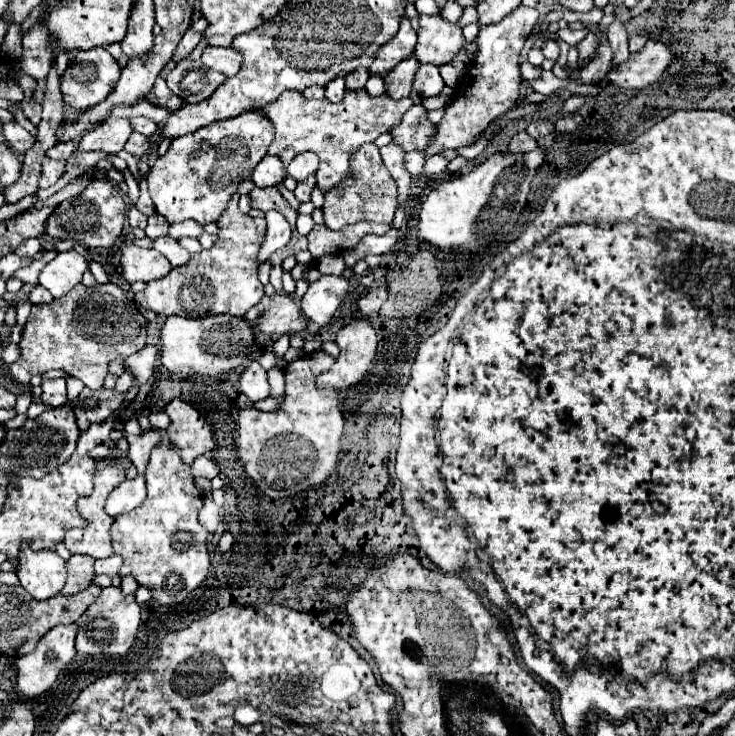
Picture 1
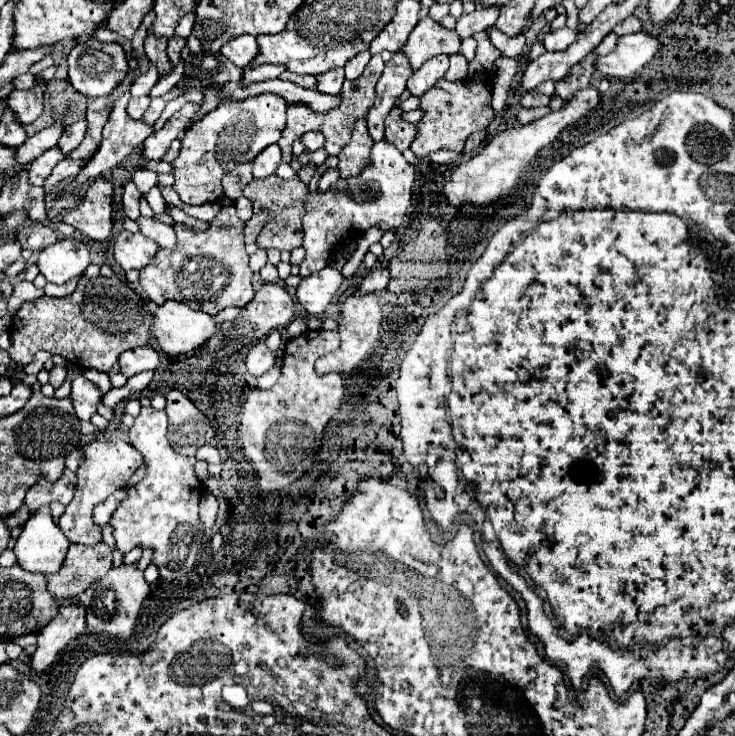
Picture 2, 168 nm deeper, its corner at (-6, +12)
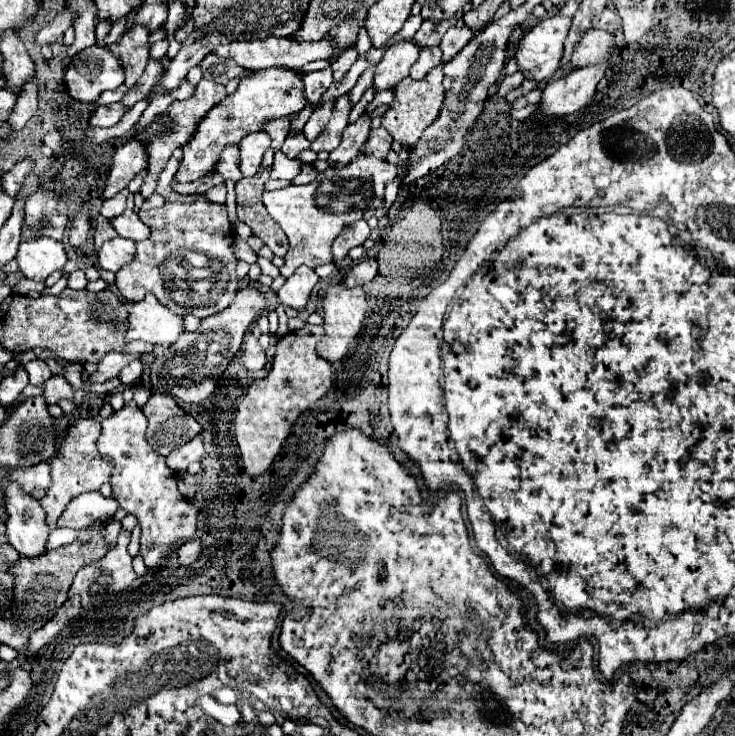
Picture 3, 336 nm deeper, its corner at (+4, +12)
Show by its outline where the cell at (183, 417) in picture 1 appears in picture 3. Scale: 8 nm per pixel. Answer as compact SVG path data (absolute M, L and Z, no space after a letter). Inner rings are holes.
M154 393L142 411L150 421L146 433L148 443L164 457L192 441L202 431L200 423L184 409L180 409L166 393Z

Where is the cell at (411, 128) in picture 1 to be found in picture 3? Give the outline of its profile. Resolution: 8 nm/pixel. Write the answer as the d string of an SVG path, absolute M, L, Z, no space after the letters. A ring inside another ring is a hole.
M384 127L372 129L370 131L370 139L366 141L366 145L362 145L362 153L376 155L380 159L384 159L390 149L392 149L392 137Z

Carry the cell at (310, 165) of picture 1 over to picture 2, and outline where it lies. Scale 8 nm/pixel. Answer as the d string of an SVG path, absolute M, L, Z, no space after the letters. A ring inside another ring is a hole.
M308 131L304 137L302 137L302 143L306 149L320 149L324 147L324 135L320 135L320 131Z

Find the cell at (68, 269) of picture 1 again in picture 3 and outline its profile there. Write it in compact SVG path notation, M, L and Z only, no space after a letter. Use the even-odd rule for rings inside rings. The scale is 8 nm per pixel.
M40 237L40 239L30 239L20 243L16 261L24 277L32 281L46 281L50 273L60 271L66 265L68 253L62 241Z

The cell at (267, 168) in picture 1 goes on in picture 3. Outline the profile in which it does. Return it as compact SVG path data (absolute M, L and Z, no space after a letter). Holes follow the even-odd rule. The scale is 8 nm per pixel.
M258 131L254 135L246 135L246 139L242 139L240 147L240 171L244 177L252 177L262 163L262 155L264 151L270 147L270 137L264 131Z

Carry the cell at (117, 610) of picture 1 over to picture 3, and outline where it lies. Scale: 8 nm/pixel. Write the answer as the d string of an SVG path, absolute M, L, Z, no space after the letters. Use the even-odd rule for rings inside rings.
M120 533L116 547L110 549L104 559L78 571L68 591L68 597L78 595L84 609L92 609L96 601L106 593L124 593L136 579L136 573L132 569L132 557L128 553L128 543L130 535Z

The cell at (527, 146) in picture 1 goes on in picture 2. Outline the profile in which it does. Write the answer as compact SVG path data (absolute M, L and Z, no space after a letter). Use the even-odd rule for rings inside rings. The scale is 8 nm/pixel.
M534 107L534 109L520 109L520 111L518 111L518 121L520 121L522 125L526 125L526 123L530 123L530 121L536 121L536 119L544 117L544 115L546 115L548 111L550 111L550 107Z

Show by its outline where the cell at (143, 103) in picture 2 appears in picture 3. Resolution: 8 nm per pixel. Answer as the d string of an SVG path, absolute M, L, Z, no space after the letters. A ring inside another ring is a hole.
M120 101L106 105L106 107L100 107L100 109L96 109L94 117L90 119L90 125L92 127L112 127L124 117L124 113L128 113L128 109Z

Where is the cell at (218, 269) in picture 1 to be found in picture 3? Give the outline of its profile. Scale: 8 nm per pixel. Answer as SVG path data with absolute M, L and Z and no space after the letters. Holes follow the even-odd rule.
M172 157L158 177L156 191L162 197L166 197L164 205L158 209L148 209L148 211L138 213L138 217L152 227L152 235L144 241L136 243L136 259L116 273L116 287L120 289L120 293L126 301L142 301L148 293L152 293L158 297L158 301L162 305L166 305L176 315L192 313L192 315L204 319L204 317L224 311L236 297L238 277L236 277L236 257L232 253L234 233L232 233L232 225L226 217L224 205L208 203L204 195L180 195L180 193L174 193L174 189L170 189L178 167L178 159ZM192 297L204 299L204 305L194 305Z

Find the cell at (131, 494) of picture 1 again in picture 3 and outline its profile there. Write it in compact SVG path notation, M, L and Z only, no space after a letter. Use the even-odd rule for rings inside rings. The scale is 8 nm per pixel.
M100 492L82 493L70 503L58 527L70 527L70 529L88 527L94 521L106 521L110 515L116 513L118 508L116 501L104 497Z

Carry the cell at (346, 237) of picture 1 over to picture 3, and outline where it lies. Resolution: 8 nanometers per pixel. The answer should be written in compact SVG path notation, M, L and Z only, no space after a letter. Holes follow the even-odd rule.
M360 153L348 165L340 169L328 167L308 185L288 185L278 191L264 191L262 201L274 221L282 227L290 241L290 249L286 253L286 263L280 269L282 277L290 277L300 265L308 265L316 269L320 265L332 263L330 245L340 235L344 227L362 219L366 209L380 209L384 203L384 187L398 175L398 165L378 159L374 155ZM346 181L346 183L334 183Z

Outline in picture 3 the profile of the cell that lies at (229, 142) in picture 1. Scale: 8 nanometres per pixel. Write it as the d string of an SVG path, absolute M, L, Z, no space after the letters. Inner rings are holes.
M270 67L264 69L262 73L252 73L250 77L246 77L240 87L236 89L234 95L226 97L224 101L220 101L218 105L214 105L198 123L192 139L182 147L184 157L180 161L178 173L174 177L176 183L190 183L196 179L202 179L204 175L212 173L214 163L218 161L222 149L228 143L240 143L246 135L262 131L264 123L278 119L278 117L288 117L294 115L296 111L300 111L306 103L304 91L302 91L302 81L300 75L296 75L294 71L286 69L286 67Z

